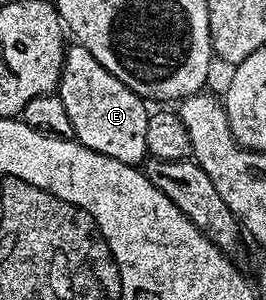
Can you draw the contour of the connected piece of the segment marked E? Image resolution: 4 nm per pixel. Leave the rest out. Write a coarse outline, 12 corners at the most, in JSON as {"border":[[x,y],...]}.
{"border":[[78,42],[57,95],[80,144],[144,163],[148,105]]}

